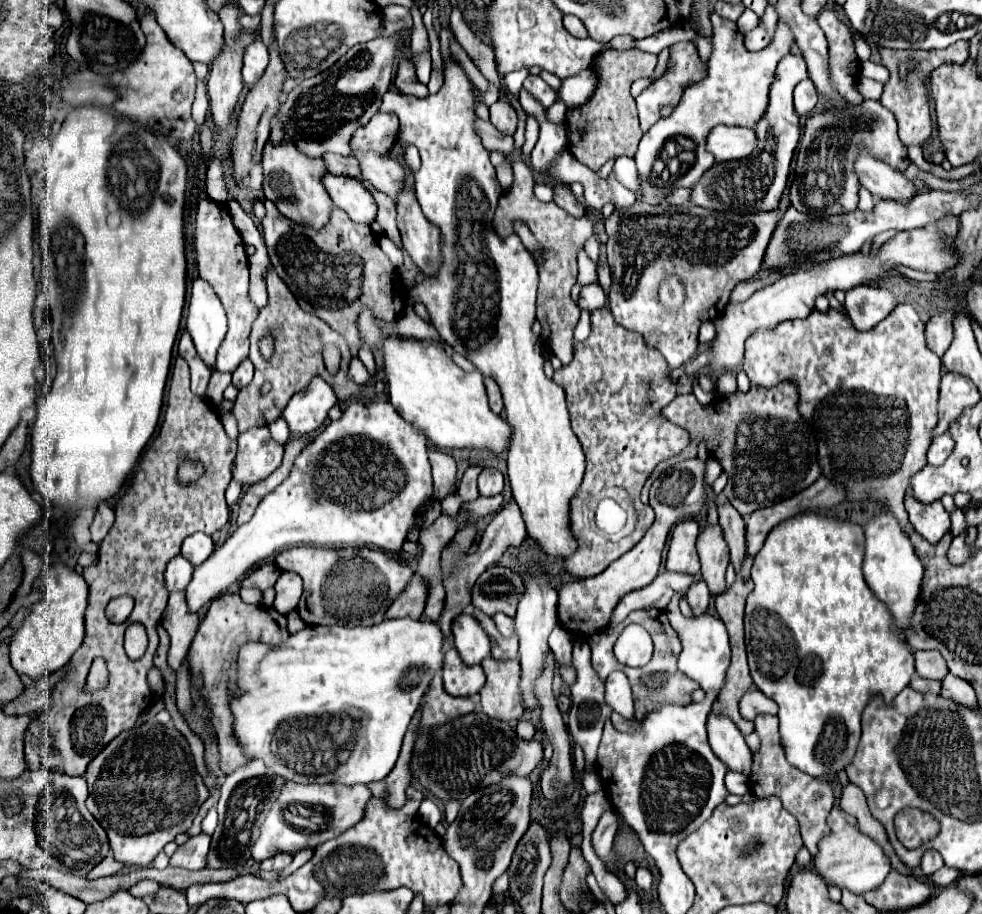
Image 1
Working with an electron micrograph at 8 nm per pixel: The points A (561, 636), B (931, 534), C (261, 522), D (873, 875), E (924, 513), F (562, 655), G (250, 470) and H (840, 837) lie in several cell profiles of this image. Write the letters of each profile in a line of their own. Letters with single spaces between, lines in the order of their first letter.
A F
B E
C
D H
G

